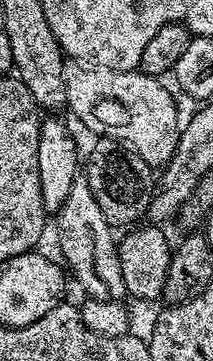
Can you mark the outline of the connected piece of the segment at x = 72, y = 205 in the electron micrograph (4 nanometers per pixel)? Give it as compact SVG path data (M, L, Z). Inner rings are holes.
M77 177L73 181L73 189L69 189L65 205L61 205L54 216L53 227L54 223L59 230L59 251L64 259L62 262L69 271L71 266L70 274L73 279L75 274L76 281L87 290L86 294L93 299L126 300L128 293L125 277L121 277L116 232L105 221L105 213L101 213L101 205L97 205L97 197L93 197L93 189L89 189L89 181L85 177Z

